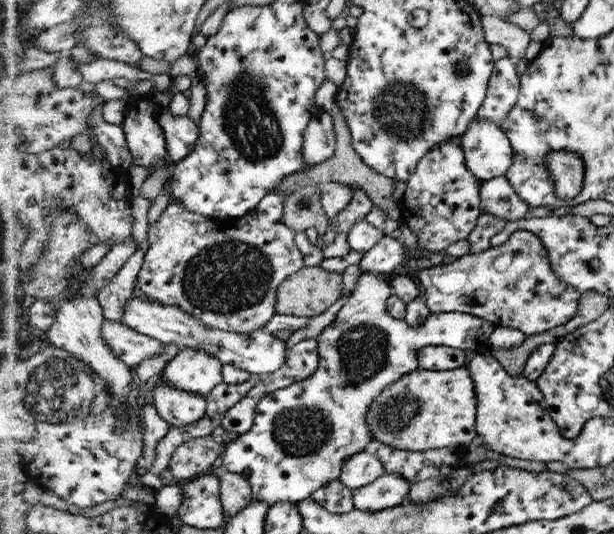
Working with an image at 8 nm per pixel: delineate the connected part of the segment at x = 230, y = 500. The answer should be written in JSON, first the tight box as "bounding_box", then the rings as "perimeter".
{"bounding_box":[218,466,254,517],"perimeter":[[[218,466],[222,474],[222,501],[229,517],[236,517],[240,510],[254,502],[254,491],[250,480],[242,474]]]}

